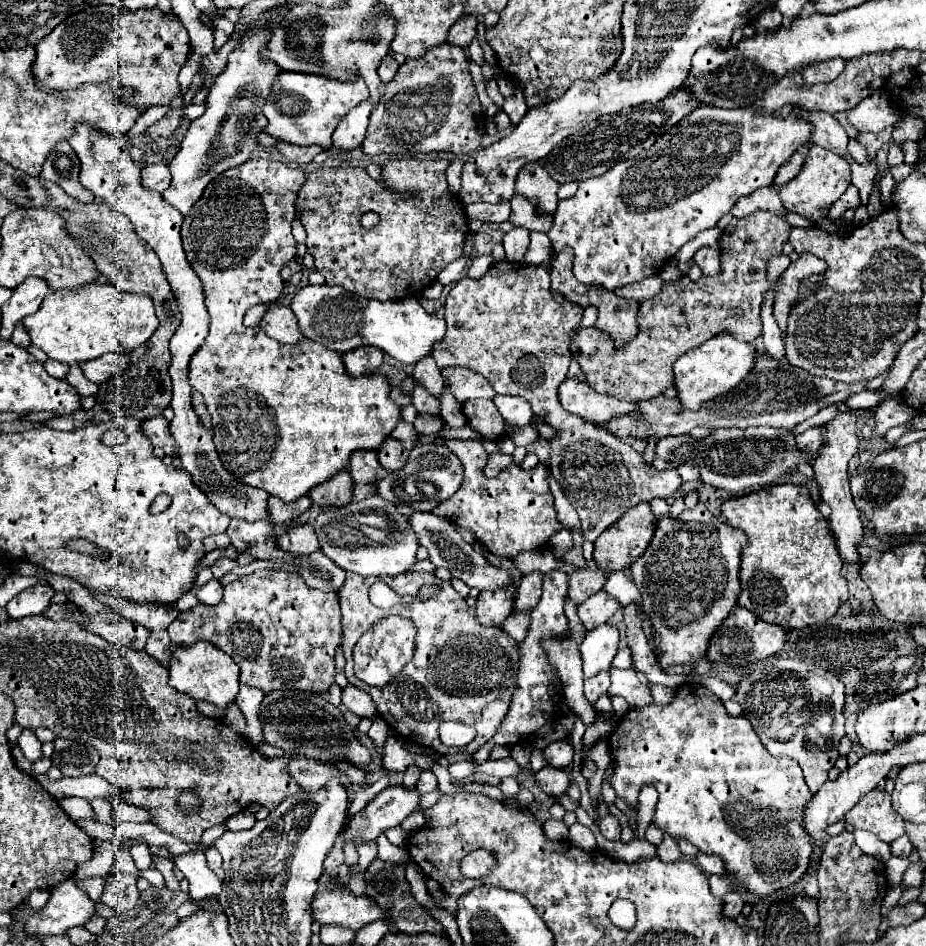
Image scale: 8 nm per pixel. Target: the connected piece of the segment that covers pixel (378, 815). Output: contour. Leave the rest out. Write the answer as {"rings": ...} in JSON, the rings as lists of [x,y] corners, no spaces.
{"rings":[[[389,786],[379,792],[373,802],[365,808],[365,814],[357,814],[351,820],[351,826],[345,830],[345,842],[357,844],[357,838],[363,836],[367,842],[375,840],[387,828],[401,824],[417,806],[421,796],[413,788]]]}

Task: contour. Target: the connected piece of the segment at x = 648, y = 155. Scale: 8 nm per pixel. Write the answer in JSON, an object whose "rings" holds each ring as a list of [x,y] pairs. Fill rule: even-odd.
{"rings":[[[701,106],[657,138],[649,150],[615,164],[599,178],[581,180],[575,196],[559,200],[553,214],[555,224],[549,230],[553,250],[571,246],[576,278],[584,284],[603,286],[605,290],[613,292],[617,288],[641,282],[657,274],[665,262],[669,262],[669,258],[673,258],[681,246],[695,238],[701,230],[715,228],[739,198],[753,194],[761,186],[771,186],[779,166],[793,152],[797,152],[799,146],[809,144],[809,134],[811,126],[797,116],[797,110],[791,112],[789,118],[779,118],[751,114],[747,108],[727,110],[717,106]]]}

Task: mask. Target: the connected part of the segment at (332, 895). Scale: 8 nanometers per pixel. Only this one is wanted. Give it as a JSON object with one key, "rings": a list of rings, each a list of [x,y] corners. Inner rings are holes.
{"rings":[[[345,888],[319,890],[311,900],[311,916],[321,926],[337,924],[359,930],[365,924],[383,918],[383,910],[365,896],[355,896]]]}

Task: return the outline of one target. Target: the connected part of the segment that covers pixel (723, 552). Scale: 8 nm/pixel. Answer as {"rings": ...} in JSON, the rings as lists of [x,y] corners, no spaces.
{"rings":[[[697,504],[693,510],[685,510],[677,520],[663,518],[657,522],[651,546],[647,548],[643,558],[637,558],[631,564],[631,576],[643,596],[643,610],[649,614],[653,624],[653,638],[661,652],[661,668],[669,668],[673,664],[693,664],[695,660],[705,656],[711,634],[737,604],[737,596],[741,590],[739,554],[745,542],[747,536],[741,530],[735,530],[727,526],[723,518],[713,516],[705,504]]]}

